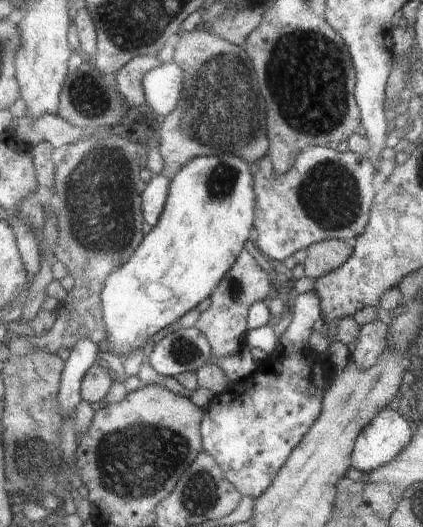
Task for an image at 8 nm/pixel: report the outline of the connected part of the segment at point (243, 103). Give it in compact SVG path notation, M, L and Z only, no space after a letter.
M207 27L179 32L172 39L172 43L173 61L183 71L183 80L181 99L178 100L174 111L165 115L164 123L160 127L158 152L165 163L162 173L171 181L175 173L194 156L233 155L248 163L264 158L269 150L266 111L261 91L258 89L260 83L245 48L218 37Z

